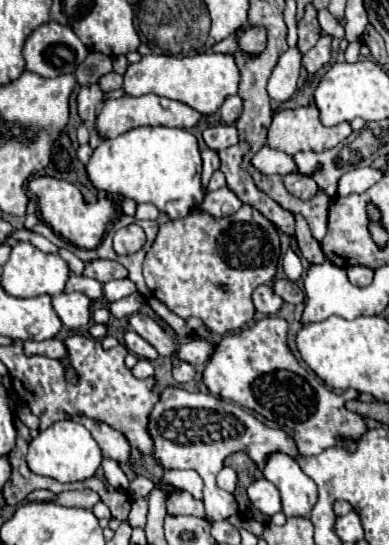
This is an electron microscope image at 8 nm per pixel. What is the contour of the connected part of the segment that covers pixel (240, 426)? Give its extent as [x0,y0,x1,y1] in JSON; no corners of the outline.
[149,387,295,523]

